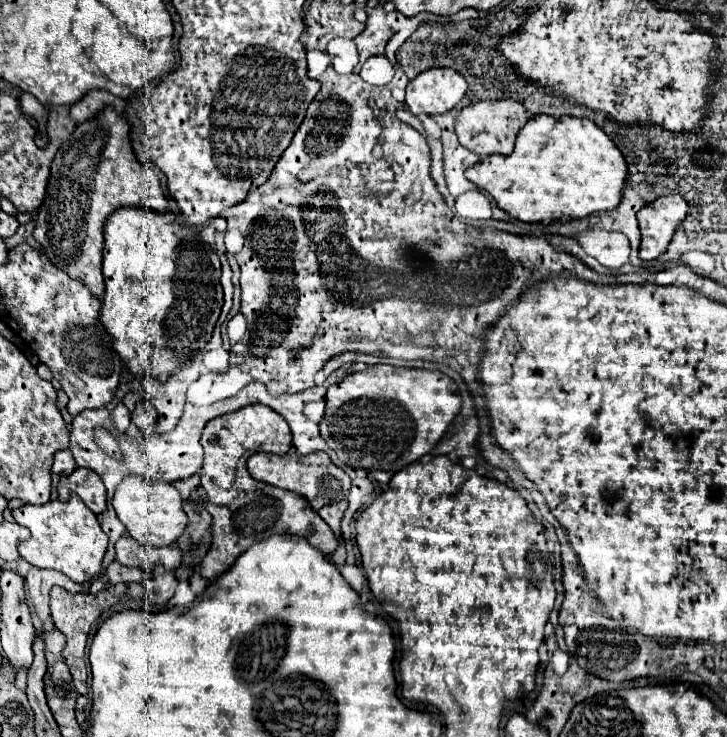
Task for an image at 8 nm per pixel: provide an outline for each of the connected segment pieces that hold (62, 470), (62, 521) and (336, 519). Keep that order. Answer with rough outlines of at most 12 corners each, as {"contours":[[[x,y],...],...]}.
{"contours":[[[70,450],[56,452],[52,472],[68,476],[76,464]],[[86,504],[12,510],[18,548],[74,582],[102,570],[108,536]],[[348,502],[338,504],[318,510],[336,536],[340,536],[340,520]]]}

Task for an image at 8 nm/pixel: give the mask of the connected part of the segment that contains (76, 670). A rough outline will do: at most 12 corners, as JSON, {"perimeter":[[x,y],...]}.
{"perimeter":[[58,592],[50,598],[54,626],[66,636],[64,660],[88,704],[86,640],[96,614],[108,608],[102,594]]}

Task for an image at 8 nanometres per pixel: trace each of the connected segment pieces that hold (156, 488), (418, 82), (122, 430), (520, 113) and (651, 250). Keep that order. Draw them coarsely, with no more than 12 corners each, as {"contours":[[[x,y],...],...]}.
{"contours":[[[128,476],[112,506],[146,546],[174,544],[188,522],[168,482]],[[430,68],[406,86],[412,114],[444,114],[466,94],[452,68]],[[124,404],[112,408],[116,434],[128,432],[130,412]],[[512,100],[476,102],[456,116],[460,144],[508,154],[528,120]],[[662,196],[638,212],[640,258],[662,256],[688,204]]]}

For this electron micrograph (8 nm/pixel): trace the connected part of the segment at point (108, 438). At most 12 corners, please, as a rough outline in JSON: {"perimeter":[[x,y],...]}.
{"perimeter":[[104,428],[96,430],[96,442],[110,456],[120,456],[116,438]]}

